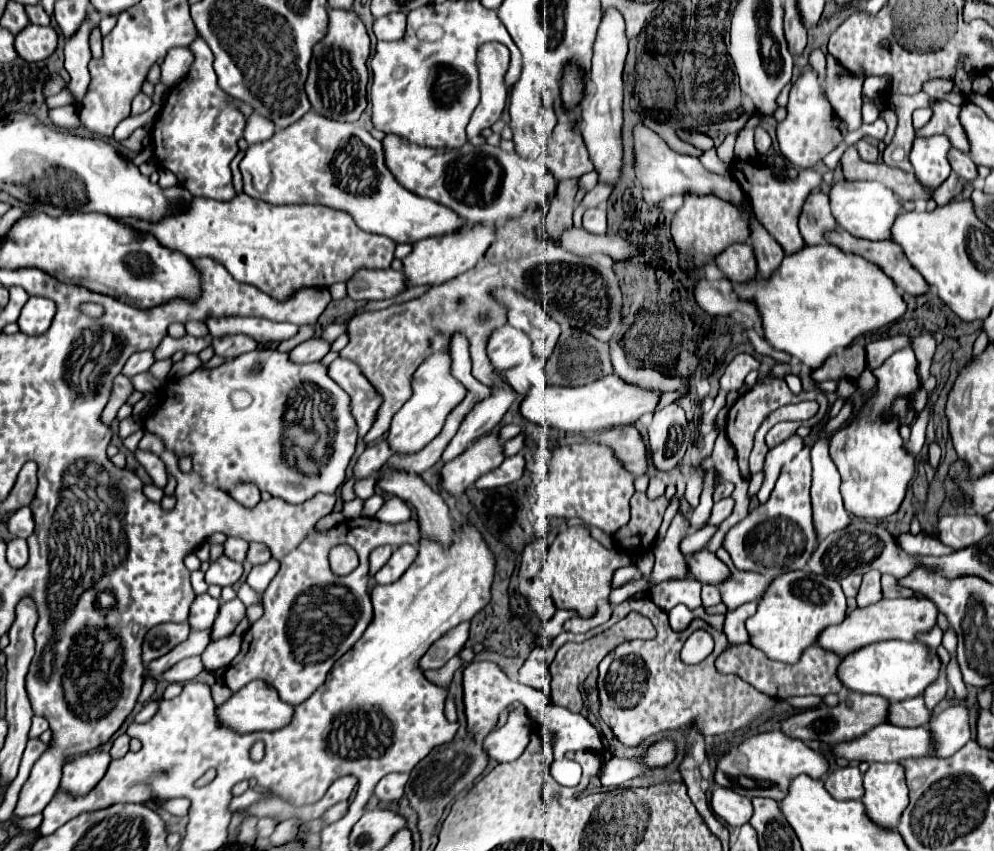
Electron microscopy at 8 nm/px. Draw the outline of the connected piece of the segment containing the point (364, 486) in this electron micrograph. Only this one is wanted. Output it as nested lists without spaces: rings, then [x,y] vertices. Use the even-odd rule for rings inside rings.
[[[369,477],[368,479],[362,479],[357,481],[354,485],[354,491],[358,498],[366,500],[375,493],[376,478]]]

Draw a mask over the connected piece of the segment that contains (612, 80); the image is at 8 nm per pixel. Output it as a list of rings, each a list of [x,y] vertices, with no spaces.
[[[610,7],[602,15],[602,23],[596,33],[596,41],[592,45],[594,55],[592,55],[592,83],[594,83],[594,93],[588,105],[582,109],[582,137],[584,143],[590,151],[590,159],[594,161],[594,169],[600,175],[600,181],[616,185],[620,179],[620,169],[622,169],[622,69],[624,69],[624,59],[628,53],[628,37],[624,33],[624,17],[620,15],[618,9]]]

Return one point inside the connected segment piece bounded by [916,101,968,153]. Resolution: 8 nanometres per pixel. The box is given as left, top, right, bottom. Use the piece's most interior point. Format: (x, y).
(944, 121)

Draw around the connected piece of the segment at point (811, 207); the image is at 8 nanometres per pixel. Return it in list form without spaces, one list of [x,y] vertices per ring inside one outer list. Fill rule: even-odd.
[[[810,193],[802,205],[798,217],[800,235],[804,237],[806,245],[818,245],[824,241],[824,231],[836,229],[836,221],[832,219],[832,211],[828,207],[826,193]]]

